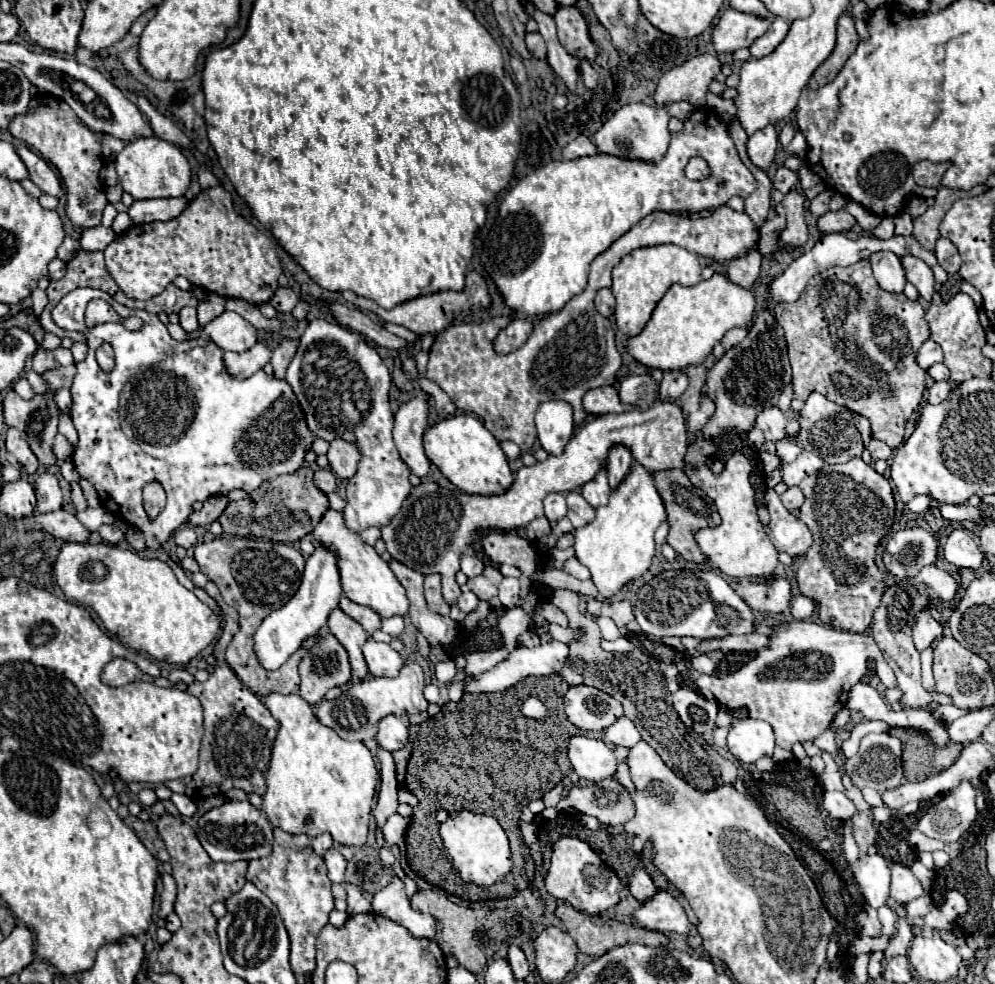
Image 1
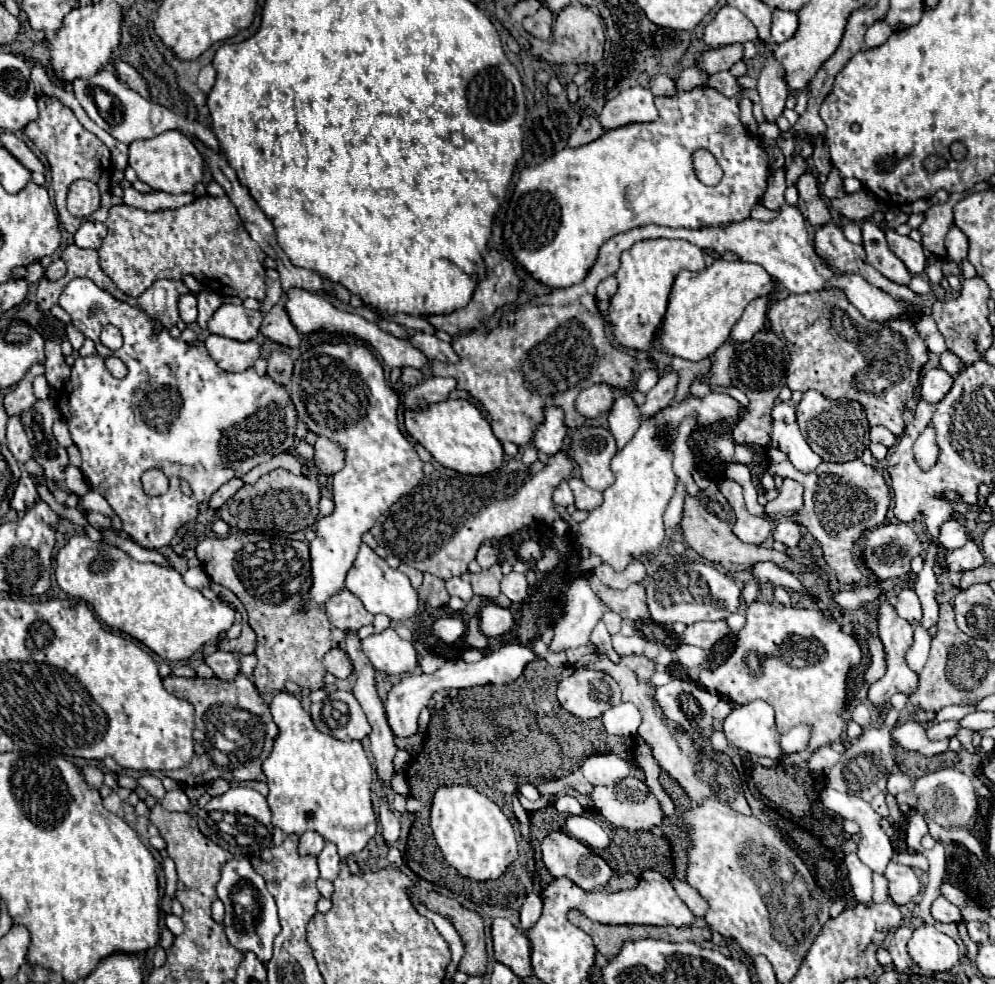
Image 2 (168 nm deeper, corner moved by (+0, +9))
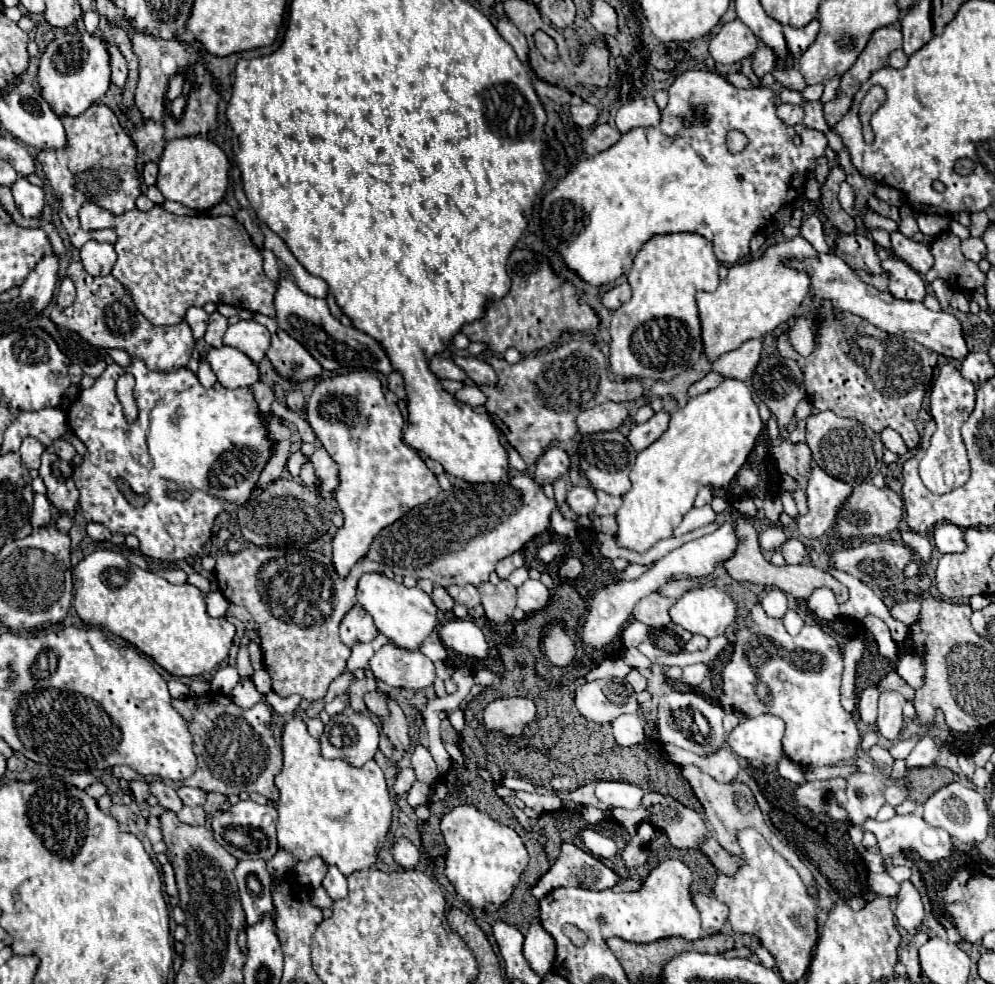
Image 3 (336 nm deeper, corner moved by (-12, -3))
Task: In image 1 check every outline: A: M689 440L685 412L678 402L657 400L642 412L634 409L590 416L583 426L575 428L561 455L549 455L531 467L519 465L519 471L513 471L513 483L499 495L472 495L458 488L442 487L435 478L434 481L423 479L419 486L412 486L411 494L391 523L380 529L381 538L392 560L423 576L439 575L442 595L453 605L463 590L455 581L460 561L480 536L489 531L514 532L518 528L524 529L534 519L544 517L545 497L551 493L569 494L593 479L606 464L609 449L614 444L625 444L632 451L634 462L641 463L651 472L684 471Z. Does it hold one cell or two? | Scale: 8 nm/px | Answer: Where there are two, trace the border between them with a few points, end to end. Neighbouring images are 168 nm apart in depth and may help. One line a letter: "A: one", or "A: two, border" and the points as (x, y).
A: one

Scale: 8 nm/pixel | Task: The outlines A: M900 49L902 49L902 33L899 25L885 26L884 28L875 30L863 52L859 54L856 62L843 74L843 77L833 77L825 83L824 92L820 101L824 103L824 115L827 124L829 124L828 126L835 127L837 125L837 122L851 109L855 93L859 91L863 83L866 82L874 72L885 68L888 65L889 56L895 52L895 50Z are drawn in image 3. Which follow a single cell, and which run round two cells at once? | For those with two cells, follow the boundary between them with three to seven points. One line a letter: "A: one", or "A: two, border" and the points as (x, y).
A: two, border (841, 77), (835, 97), (824, 103)

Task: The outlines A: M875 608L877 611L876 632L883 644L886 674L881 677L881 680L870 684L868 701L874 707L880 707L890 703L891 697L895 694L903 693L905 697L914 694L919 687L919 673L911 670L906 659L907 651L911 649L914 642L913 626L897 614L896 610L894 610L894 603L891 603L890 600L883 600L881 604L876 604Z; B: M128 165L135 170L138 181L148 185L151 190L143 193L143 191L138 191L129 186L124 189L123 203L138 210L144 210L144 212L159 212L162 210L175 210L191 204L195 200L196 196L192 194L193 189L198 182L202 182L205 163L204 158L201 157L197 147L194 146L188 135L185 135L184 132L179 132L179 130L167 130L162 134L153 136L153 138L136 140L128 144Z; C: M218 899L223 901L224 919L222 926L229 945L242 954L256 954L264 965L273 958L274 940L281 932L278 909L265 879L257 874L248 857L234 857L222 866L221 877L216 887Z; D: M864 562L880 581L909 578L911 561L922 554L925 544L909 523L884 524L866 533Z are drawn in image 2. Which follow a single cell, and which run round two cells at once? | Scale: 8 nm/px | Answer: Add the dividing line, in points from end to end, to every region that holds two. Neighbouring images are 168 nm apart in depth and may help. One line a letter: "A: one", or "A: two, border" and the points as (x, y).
A: one
B: two, border (151, 190), (158, 189), (170, 193), (189, 191), (191, 193)
C: one
D: one

